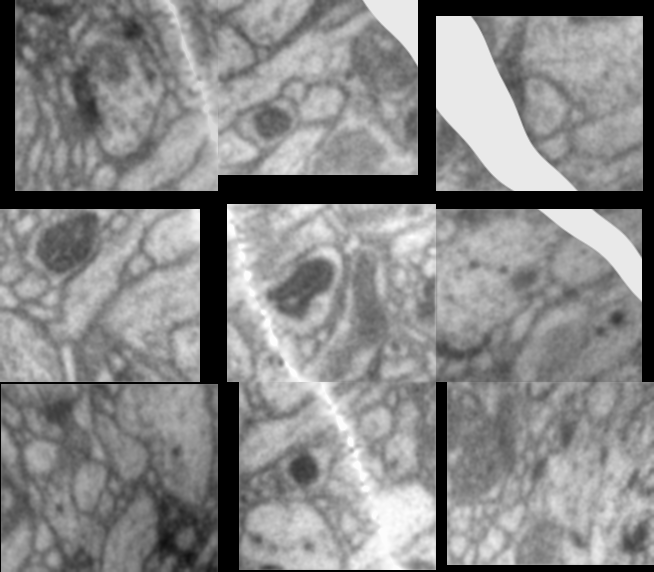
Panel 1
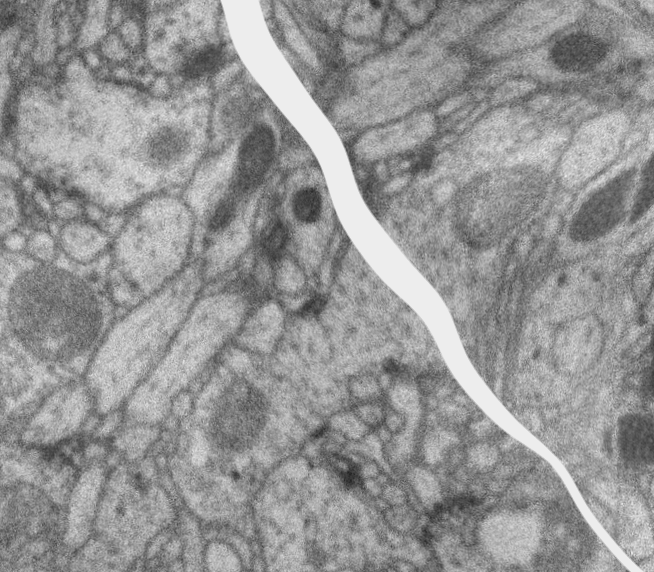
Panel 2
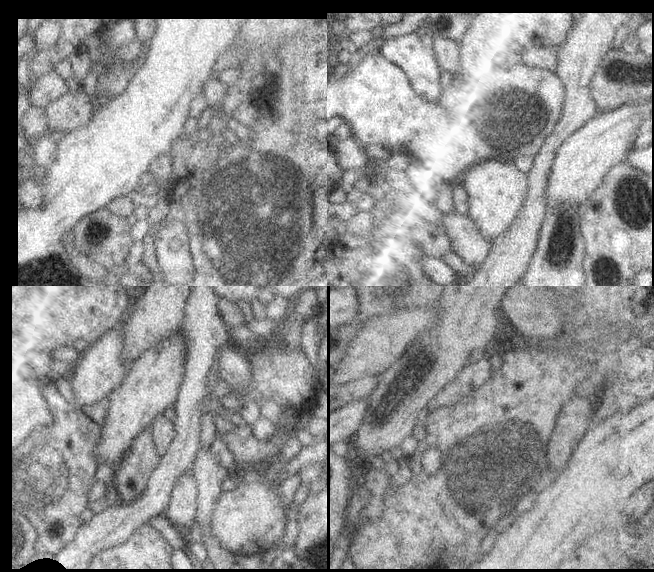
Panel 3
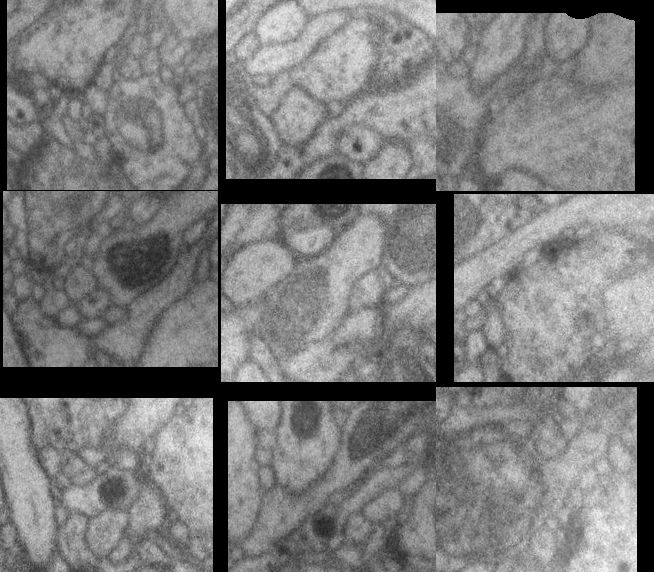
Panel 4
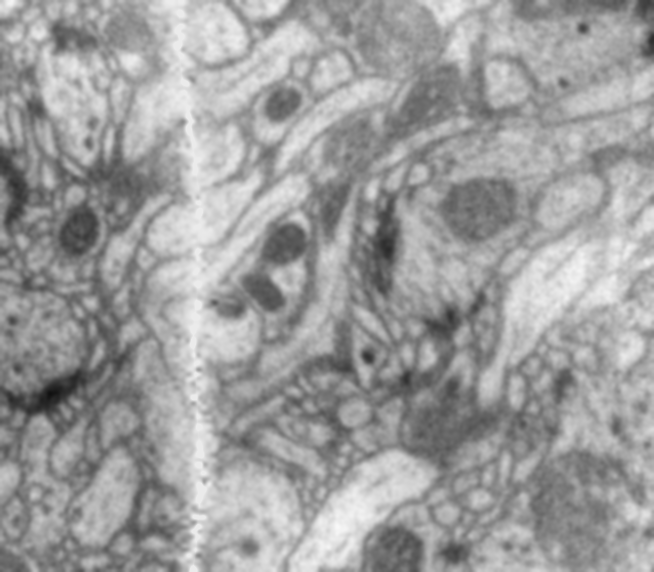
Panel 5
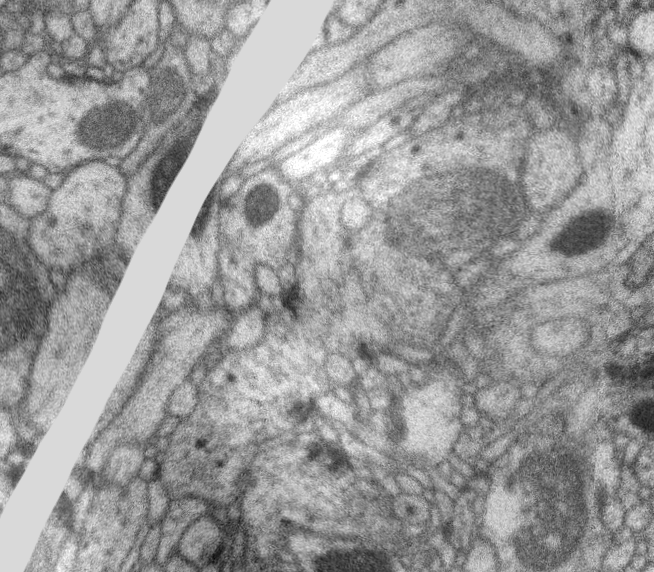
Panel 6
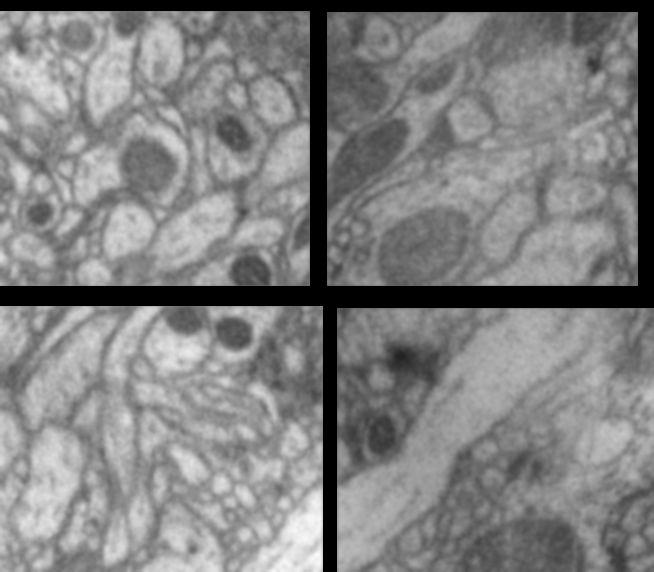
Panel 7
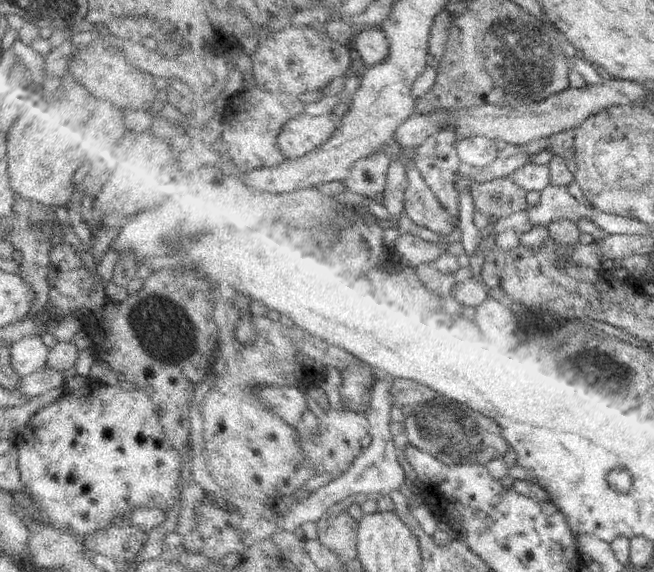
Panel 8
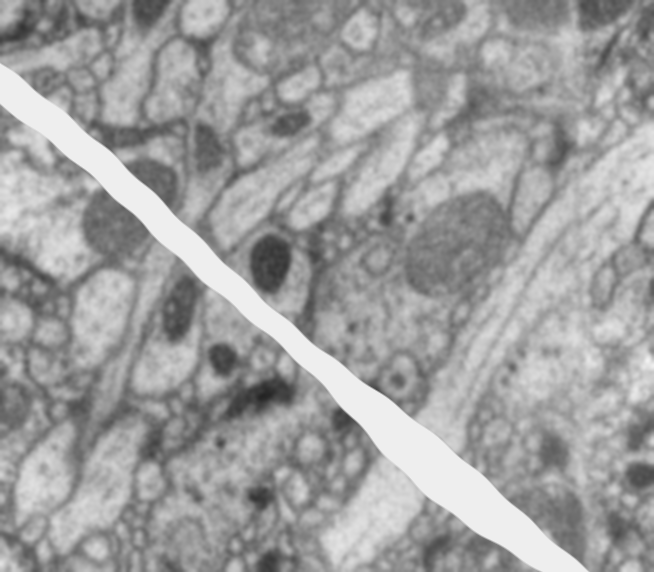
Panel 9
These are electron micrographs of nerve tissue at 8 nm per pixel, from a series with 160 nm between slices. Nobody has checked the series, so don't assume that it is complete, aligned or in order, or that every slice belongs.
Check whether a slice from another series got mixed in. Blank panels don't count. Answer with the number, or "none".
8

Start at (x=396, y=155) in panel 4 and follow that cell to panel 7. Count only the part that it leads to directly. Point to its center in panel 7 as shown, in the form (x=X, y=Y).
(x=270, y=100)

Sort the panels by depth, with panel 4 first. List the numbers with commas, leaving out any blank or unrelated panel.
4, 1, 5, 7, 3, 9, 6, 2

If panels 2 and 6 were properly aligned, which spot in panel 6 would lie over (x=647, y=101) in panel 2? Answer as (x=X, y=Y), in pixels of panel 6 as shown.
(x=583, y=106)

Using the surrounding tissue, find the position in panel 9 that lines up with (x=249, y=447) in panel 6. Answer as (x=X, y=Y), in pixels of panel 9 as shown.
(x=215, y=542)

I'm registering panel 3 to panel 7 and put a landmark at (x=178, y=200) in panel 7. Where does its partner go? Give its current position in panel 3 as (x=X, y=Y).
(x=548, y=144)

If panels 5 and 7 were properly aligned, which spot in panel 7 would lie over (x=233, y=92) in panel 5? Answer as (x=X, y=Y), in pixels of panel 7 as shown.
(x=178, y=122)

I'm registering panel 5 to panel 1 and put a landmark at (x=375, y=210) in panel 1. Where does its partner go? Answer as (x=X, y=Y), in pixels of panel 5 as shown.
(x=346, y=163)

